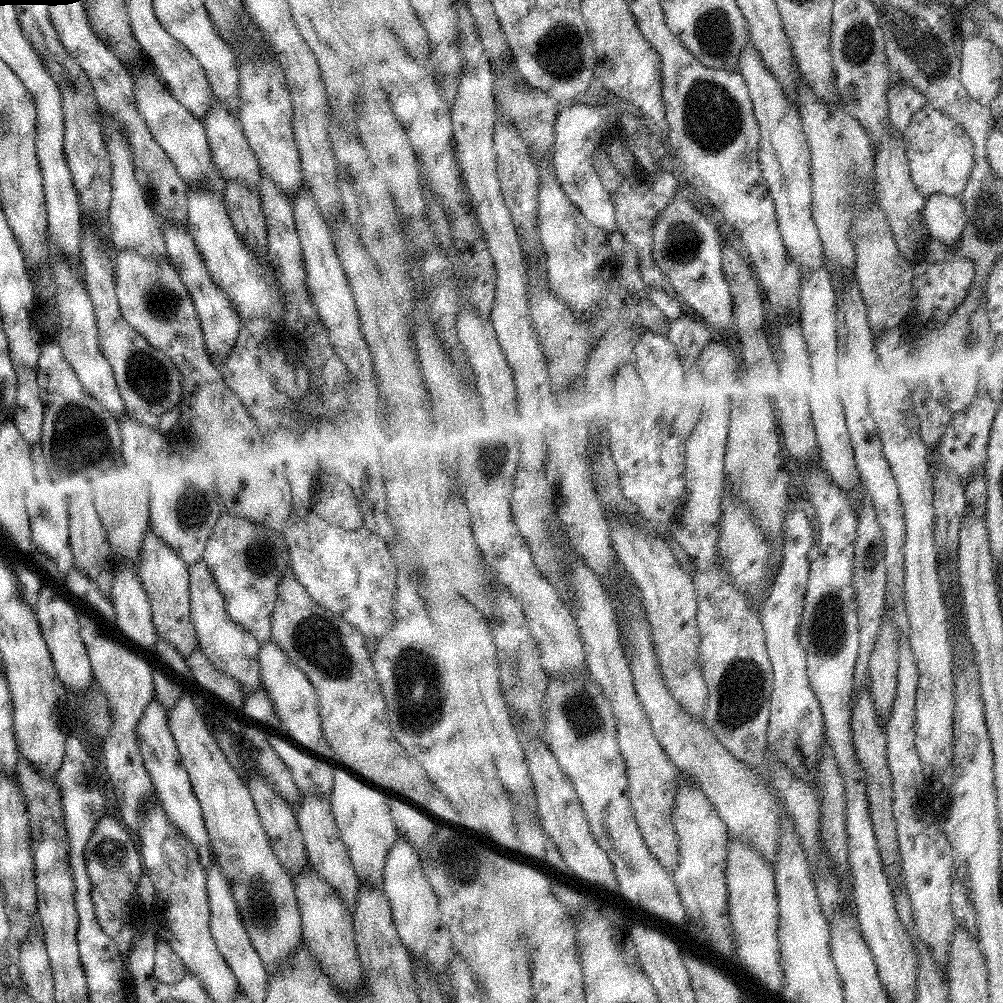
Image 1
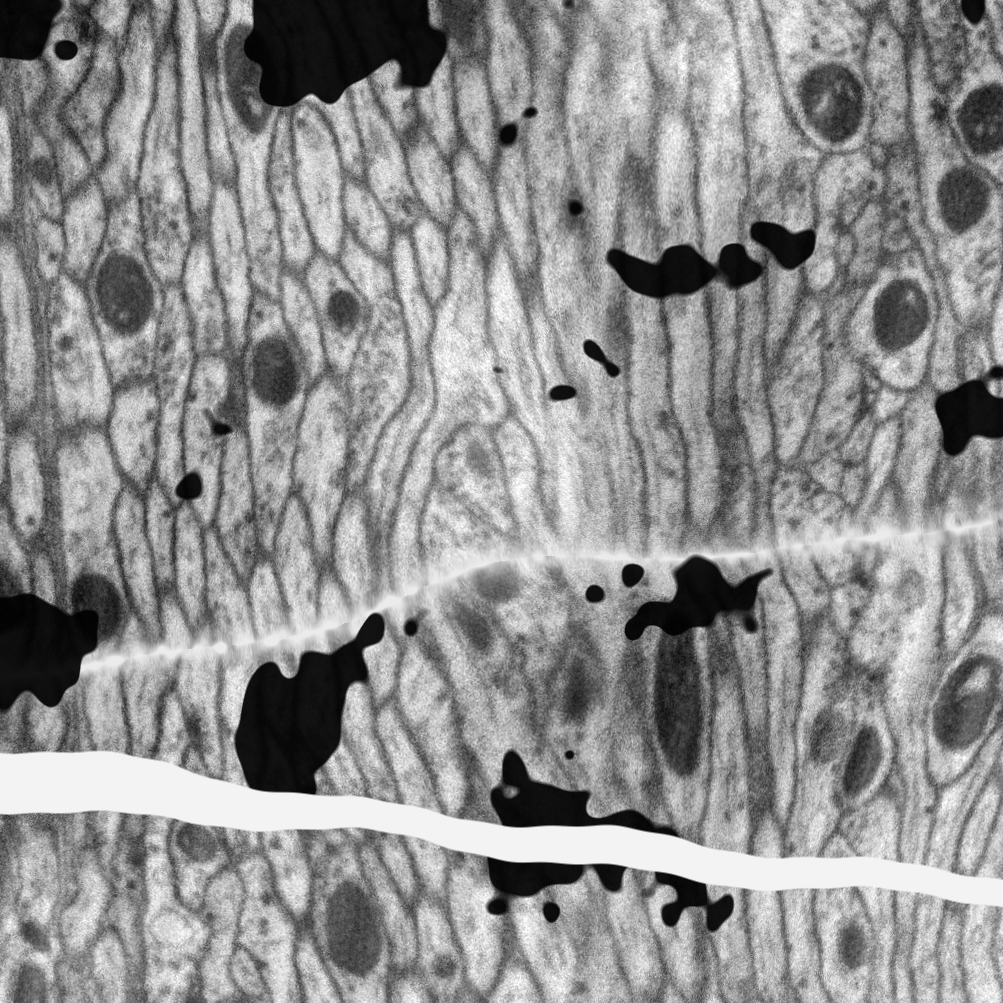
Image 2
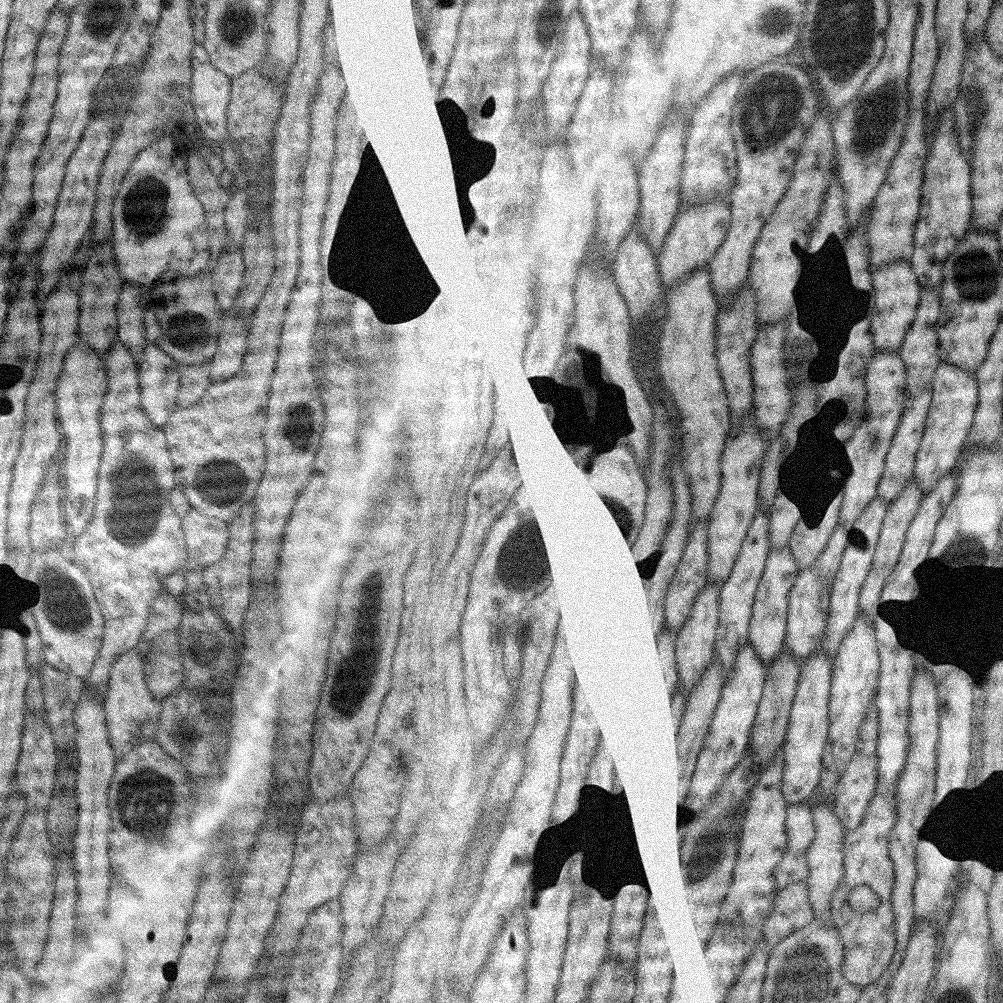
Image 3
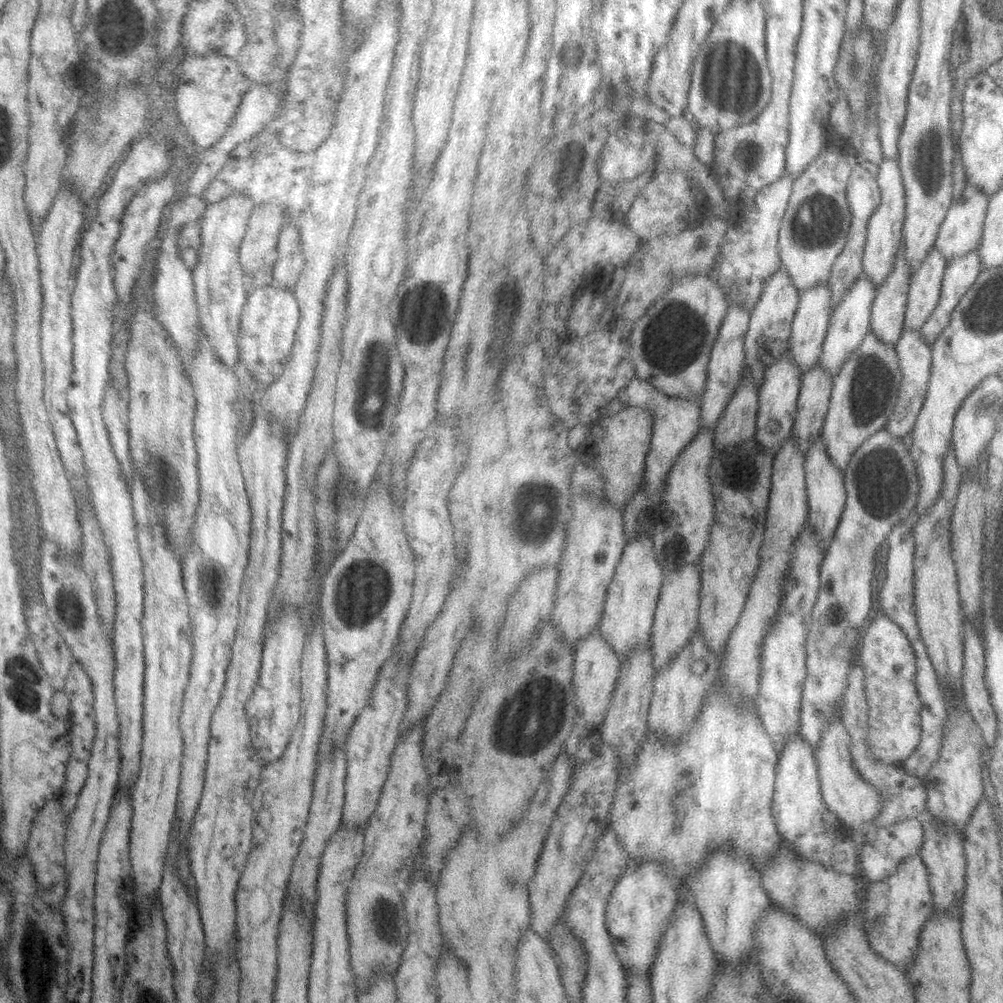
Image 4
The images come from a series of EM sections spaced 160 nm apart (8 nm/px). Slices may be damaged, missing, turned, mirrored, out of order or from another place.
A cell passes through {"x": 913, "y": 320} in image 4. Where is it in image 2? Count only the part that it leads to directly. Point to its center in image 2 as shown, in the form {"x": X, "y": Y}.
{"x": 159, "y": 517}

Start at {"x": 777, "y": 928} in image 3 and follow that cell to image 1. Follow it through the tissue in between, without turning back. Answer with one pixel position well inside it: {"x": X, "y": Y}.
{"x": 167, "y": 968}

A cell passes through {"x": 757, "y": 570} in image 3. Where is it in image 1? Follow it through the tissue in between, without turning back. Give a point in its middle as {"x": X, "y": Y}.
{"x": 165, "y": 577}

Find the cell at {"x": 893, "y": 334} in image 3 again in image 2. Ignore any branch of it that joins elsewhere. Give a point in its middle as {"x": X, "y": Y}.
{"x": 204, "y": 302}

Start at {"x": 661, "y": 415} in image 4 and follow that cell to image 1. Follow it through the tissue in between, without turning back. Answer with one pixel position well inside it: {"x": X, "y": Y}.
{"x": 294, "y": 699}

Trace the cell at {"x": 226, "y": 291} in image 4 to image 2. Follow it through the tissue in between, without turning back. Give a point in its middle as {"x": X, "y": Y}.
{"x": 854, "y": 451}

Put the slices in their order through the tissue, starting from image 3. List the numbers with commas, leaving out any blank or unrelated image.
3, 2, 1, 4

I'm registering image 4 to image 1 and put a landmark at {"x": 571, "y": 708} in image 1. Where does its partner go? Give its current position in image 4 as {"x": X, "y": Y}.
{"x": 370, "y": 586}

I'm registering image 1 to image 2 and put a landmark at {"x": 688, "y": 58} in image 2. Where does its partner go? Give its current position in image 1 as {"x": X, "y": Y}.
{"x": 430, "y": 61}

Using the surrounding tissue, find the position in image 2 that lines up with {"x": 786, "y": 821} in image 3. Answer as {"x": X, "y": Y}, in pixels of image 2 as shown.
{"x": 272, "y": 893}

